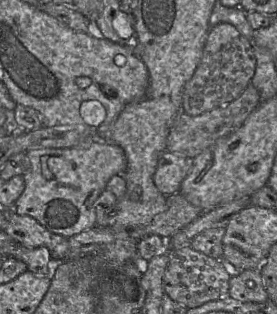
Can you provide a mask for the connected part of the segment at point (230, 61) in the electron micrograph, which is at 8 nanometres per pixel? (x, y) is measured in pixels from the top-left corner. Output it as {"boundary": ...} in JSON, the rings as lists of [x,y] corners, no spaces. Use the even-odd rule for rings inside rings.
{"boundary":[[[222,22],[211,26],[200,63],[185,86],[182,112],[196,116],[234,101],[250,85],[255,69],[256,56],[249,39],[231,24]]]}

